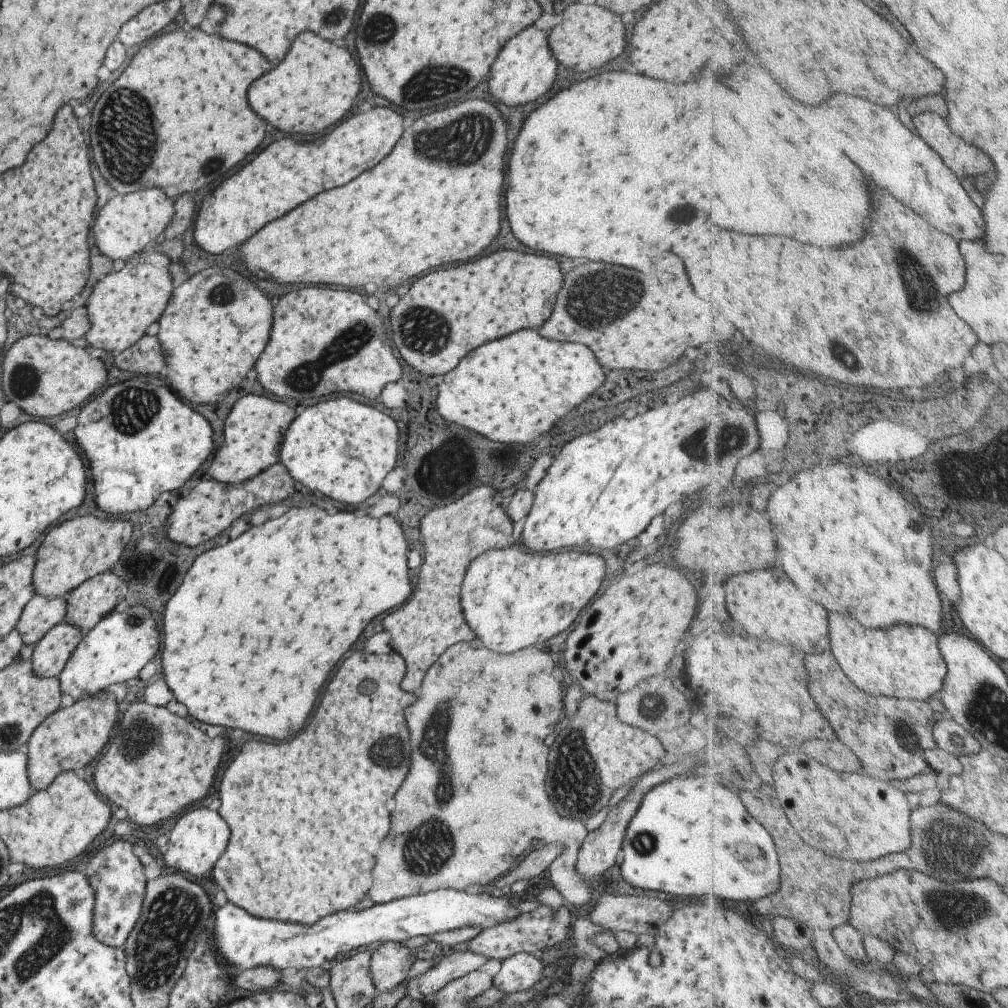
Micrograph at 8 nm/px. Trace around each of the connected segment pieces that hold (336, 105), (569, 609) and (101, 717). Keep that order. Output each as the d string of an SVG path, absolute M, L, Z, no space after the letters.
M301 32L285 58L249 86L247 102L259 118L285 134L319 134L349 112L361 84L357 70L349 52L311 32Z
M503 548L503 550L487 550L483 554L479 554L467 568L465 576L463 576L463 586L461 586L461 610L463 610L463 618L469 624L469 629L475 632L475 636L491 650L495 652L515 652L515 650L523 649L531 646L531 644L539 644L545 642L551 637L563 632L577 617L577 614L585 608L585 605L593 600L593 596L597 592L602 580L605 576L605 566L603 566L603 558L597 554L585 554L579 550L563 550L563 552L547 552L547 554L535 554L535 552L523 552L519 548Z
M105 691L88 695L73 702L70 707L57 708L49 714L28 740L27 780L31 788L44 790L61 772L80 773L106 746L117 715L117 702L111 693Z

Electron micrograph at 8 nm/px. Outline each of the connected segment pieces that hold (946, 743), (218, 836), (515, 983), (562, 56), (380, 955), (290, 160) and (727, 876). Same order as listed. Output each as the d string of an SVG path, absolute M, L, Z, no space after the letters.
M942 719L934 724L934 739L939 749L960 758L963 755L975 756L981 752L981 744L975 735L965 730L954 719Z
M193 808L175 822L175 826L167 834L167 839L167 850L162 854L165 870L170 872L179 870L189 876L201 878L213 869L215 862L225 851L225 844L229 840L229 828L223 822L223 818L219 818L217 812L209 808Z
M519 952L501 962L499 972L492 978L493 986L506 995L527 991L542 984L545 966L537 955Z
M569 4L556 17L554 25L546 34L546 43L558 64L575 72L587 72L617 58L625 48L625 28L615 14L609 14L597 6Z
M385 942L370 954L368 973L376 992L390 992L402 981L416 960L414 952L395 942Z
M371 108L367 112L355 114L341 124L337 124L331 132L323 134L321 138L313 142L297 142L291 138L275 140L267 144L249 164L239 168L239 172L231 174L227 180L223 180L215 190L206 194L199 206L199 211L193 222L192 236L195 244L199 248L209 252L209 254L221 254L223 250L231 250L245 242L251 234L255 234L261 226L267 222L283 216L285 212L293 210L307 198L329 190L333 186L343 186L363 170L369 170L375 166L383 156L389 154L389 150L395 146L403 132L403 120L399 114L395 114L389 108Z
M693 775L672 777L651 787L641 798L621 844L619 874L623 881L641 890L659 890L671 896L719 898L727 904L747 904L779 892L782 865L770 831L750 813L740 793L724 778Z

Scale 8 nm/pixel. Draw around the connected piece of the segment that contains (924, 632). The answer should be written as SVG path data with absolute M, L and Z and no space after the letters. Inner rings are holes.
M831 614L831 642L843 670L861 690L880 697L926 701L946 684L948 664L934 632L925 626L897 624L887 630L869 630L857 620Z

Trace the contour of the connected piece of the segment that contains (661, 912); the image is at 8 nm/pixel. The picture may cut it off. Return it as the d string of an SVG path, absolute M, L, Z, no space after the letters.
M601 894L587 911L587 918L613 933L625 930L641 935L651 929L659 929L670 910L671 904L649 896Z

